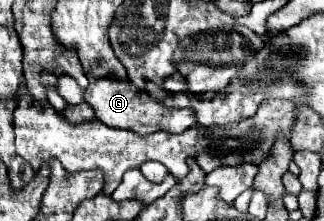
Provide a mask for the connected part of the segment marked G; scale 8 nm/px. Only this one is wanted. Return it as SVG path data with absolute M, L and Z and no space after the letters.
M111 77L97 79L97 81L89 83L89 87L85 91L85 101L91 103L91 107L95 107L95 113L99 115L99 119L105 125L117 127L117 129L129 129L139 135L155 133L157 129L165 129L171 133L183 133L187 127L191 127L195 123L195 115L191 115L191 111L187 111L187 109L163 111L163 107L159 107L157 99L151 99L147 93L139 91L131 81L117 81Z

